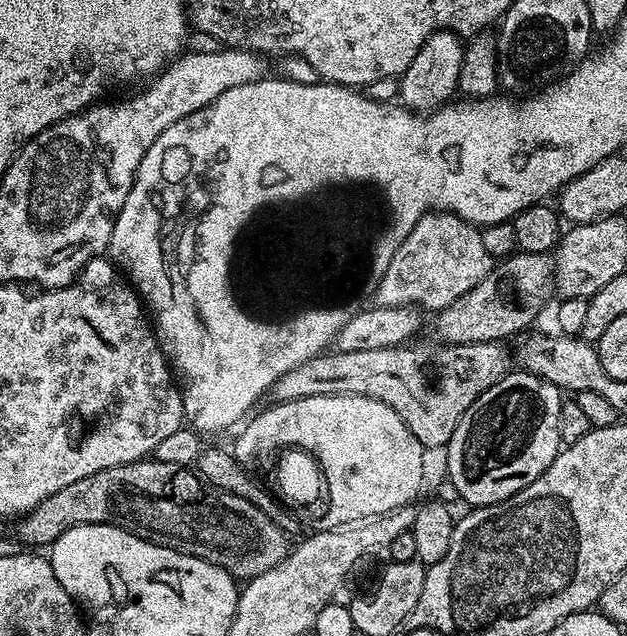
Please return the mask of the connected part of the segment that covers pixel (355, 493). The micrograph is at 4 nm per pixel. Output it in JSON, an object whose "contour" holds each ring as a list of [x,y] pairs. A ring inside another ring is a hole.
{"contour":[[[321,395],[274,403],[267,411],[260,411],[241,428],[243,431],[232,445],[233,455],[245,465],[256,453],[270,451],[270,447],[278,447],[278,443],[302,443],[302,447],[310,447],[310,451],[314,451],[314,455],[326,463],[326,475],[330,475],[330,495],[334,495],[334,507],[330,507],[333,527],[365,521],[375,515],[386,515],[397,507],[415,502],[413,499],[422,487],[424,448],[420,441],[416,441],[408,425],[404,425],[404,421],[388,405],[359,395]]]}

